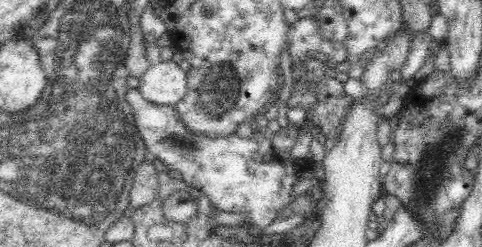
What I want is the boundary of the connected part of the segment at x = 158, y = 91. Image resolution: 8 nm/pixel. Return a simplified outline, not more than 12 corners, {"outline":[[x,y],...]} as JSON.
{"outline":[[160,60],[137,89],[154,104],[175,105],[187,91],[187,72]]}

